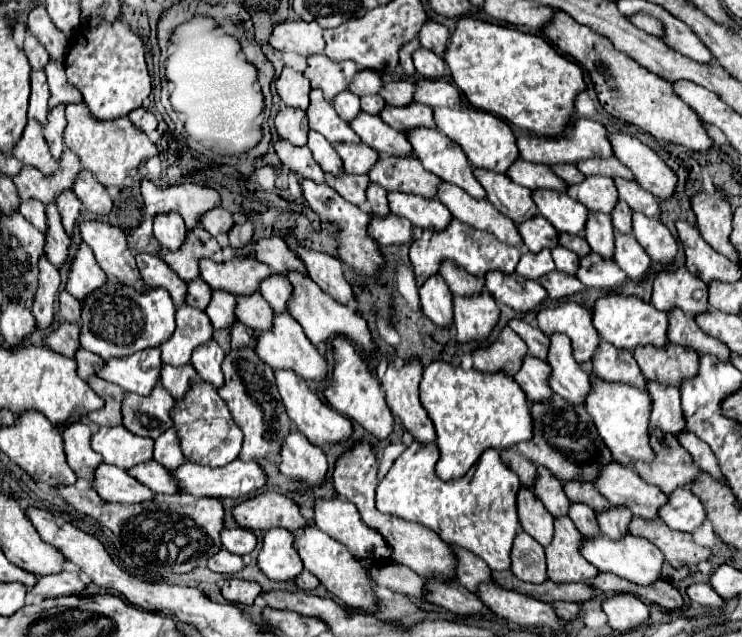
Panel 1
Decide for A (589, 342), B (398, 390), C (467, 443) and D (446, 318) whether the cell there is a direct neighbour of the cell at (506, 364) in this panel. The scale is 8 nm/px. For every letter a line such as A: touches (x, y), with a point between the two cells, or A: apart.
A: apart
B: apart
C: touches (493, 373)
D: apart

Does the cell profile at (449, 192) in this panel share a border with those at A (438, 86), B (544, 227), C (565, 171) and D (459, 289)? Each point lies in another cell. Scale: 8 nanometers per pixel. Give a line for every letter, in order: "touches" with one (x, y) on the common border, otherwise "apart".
A: apart
B: touches (520, 235)
C: apart
D: apart

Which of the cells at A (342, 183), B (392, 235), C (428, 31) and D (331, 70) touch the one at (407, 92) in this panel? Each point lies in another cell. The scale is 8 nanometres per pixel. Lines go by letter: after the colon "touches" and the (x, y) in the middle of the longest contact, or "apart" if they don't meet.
A: apart
B: apart
C: apart
D: apart

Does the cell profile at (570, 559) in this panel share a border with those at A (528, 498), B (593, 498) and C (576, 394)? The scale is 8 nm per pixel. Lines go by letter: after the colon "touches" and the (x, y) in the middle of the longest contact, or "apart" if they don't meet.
A: touches (553, 534)
B: apart
C: apart

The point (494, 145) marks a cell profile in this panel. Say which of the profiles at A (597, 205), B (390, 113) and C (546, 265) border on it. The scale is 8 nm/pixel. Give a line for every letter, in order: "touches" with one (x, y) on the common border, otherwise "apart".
A: apart
B: touches (434, 119)
C: apart

